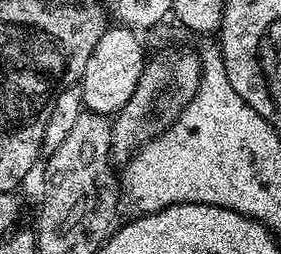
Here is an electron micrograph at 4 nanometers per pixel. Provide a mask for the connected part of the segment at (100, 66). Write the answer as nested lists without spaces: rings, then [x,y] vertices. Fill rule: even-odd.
[[[128,27],[107,28],[100,35],[100,43],[92,47],[92,55],[88,55],[88,67],[84,67],[80,88],[83,106],[89,112],[103,115],[117,115],[129,103],[136,91],[136,83],[140,83],[140,75],[144,71],[148,54],[142,50],[142,41],[137,32]]]

